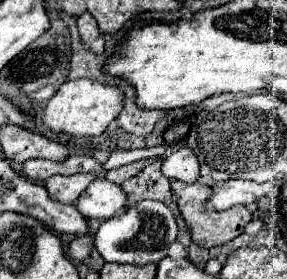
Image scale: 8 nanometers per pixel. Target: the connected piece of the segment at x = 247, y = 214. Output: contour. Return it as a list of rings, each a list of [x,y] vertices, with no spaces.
[[[172,180],[172,194],[176,196],[178,202],[178,210],[186,222],[186,226],[190,228],[192,234],[192,242],[204,248],[214,248],[214,246],[222,246],[230,240],[234,240],[236,236],[240,236],[244,232],[244,226],[252,220],[252,212],[246,206],[232,206],[224,212],[208,212],[204,208],[204,200],[208,200],[208,196],[212,196],[212,188],[206,184],[184,184],[184,182],[176,182]]]

